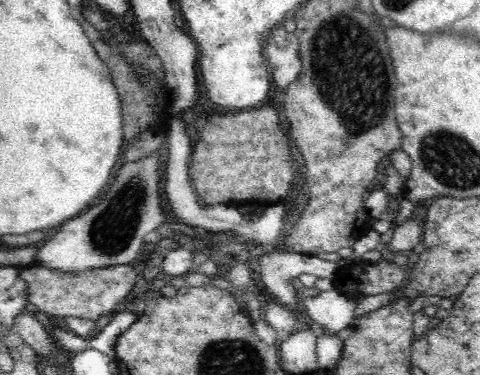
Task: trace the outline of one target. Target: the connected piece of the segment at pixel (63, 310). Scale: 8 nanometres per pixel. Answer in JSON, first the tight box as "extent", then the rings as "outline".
{"extent":[20,263,136,321],"outline":[[[34,263],[22,268],[20,277],[28,286],[28,299],[42,312],[62,318],[77,316],[95,321],[103,314],[111,316],[117,312],[118,304],[122,304],[128,294],[134,293],[136,284],[136,271],[129,264],[94,268],[86,272],[59,272]]]}

